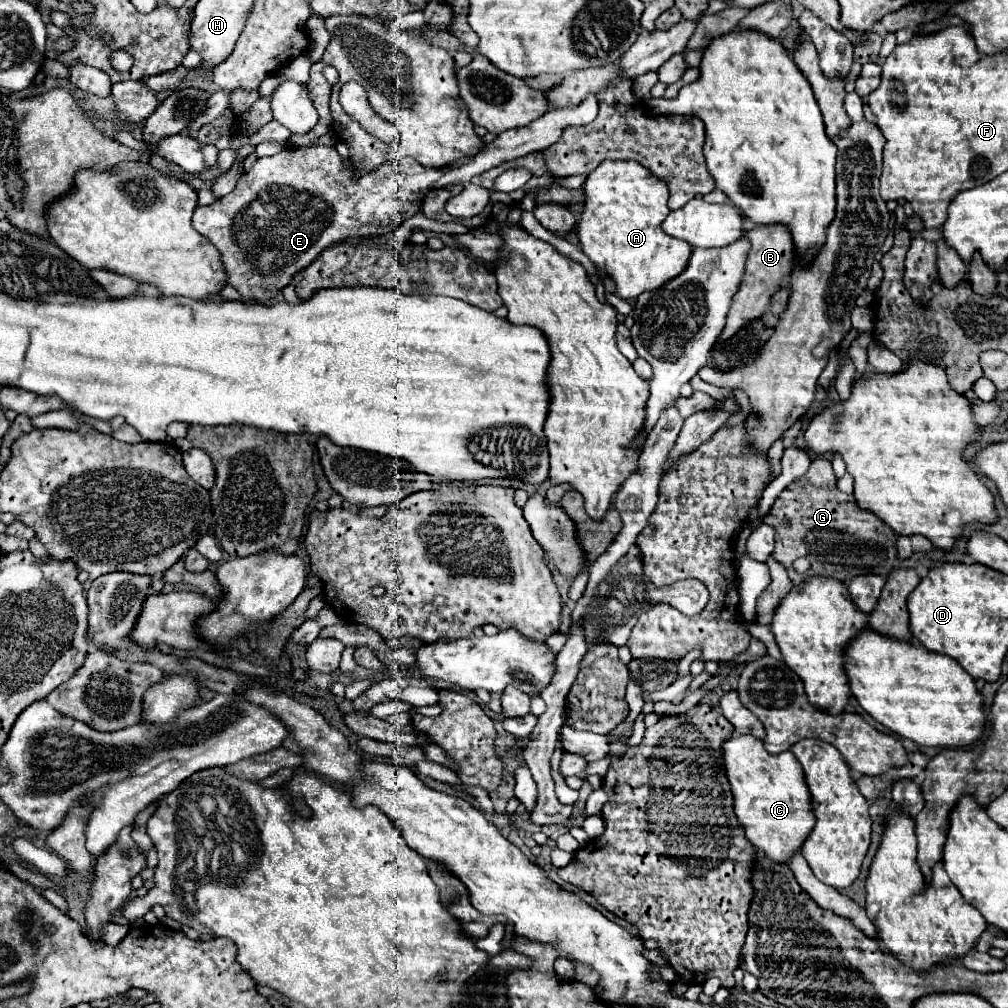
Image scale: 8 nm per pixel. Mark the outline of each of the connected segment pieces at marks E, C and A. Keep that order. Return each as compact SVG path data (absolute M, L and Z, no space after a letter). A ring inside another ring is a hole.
M590 93L582 103L574 109L554 109L548 111L544 117L536 119L528 127L510 129L500 133L492 143L488 143L478 155L464 157L456 161L452 167L444 169L426 169L418 165L414 159L402 159L400 163L386 163L378 167L372 173L366 173L364 177L356 179L354 173L344 167L336 147L324 147L324 145L312 145L312 147L288 147L278 155L272 157L260 157L250 171L244 171L242 177L236 183L236 189L228 193L226 197L214 201L208 207L196 207L192 223L198 233L208 237L212 245L222 253L222 261L228 271L228 285L238 289L242 299L246 301L258 301L266 303L276 297L278 291L282 291L290 279L298 271L304 271L326 247L344 241L344 239L356 239L356 237L370 237L370 235L388 235L392 229L402 225L406 219L418 213L424 195L430 189L446 187L452 183L468 185L474 175L480 175L504 161L512 161L516 157L524 157L534 151L544 151L546 147L558 143L562 131L566 127L576 125L588 125L598 115L598 99L594 93Z
M728 691L720 697L720 709L738 733L724 743L724 767L734 793L736 817L746 831L746 839L758 851L764 851L766 857L774 859L774 863L788 863L790 855L794 855L794 851L800 851L802 843L814 827L812 799L804 783L804 771L790 751L770 755L764 749L764 727L740 703L736 691Z
M604 161L600 163L586 179L586 203L582 211L582 219L578 223L578 239L582 251L590 257L590 261L612 275L616 283L616 291L622 299L634 301L644 291L654 291L674 279L674 275L682 273L690 259L692 247L686 241L678 241L662 231L662 221L668 217L668 185L664 179L652 175L646 167L636 161Z

